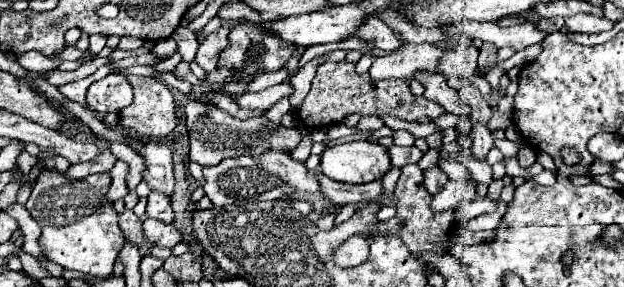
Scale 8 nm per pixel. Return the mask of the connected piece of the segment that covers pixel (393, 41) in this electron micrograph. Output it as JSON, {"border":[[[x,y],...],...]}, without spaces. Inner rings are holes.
{"border":[[[367,18],[367,22],[357,30],[357,38],[373,42],[377,48],[381,48],[385,52],[391,52],[403,44],[401,38],[393,32],[393,28],[389,28],[379,18]]]}

